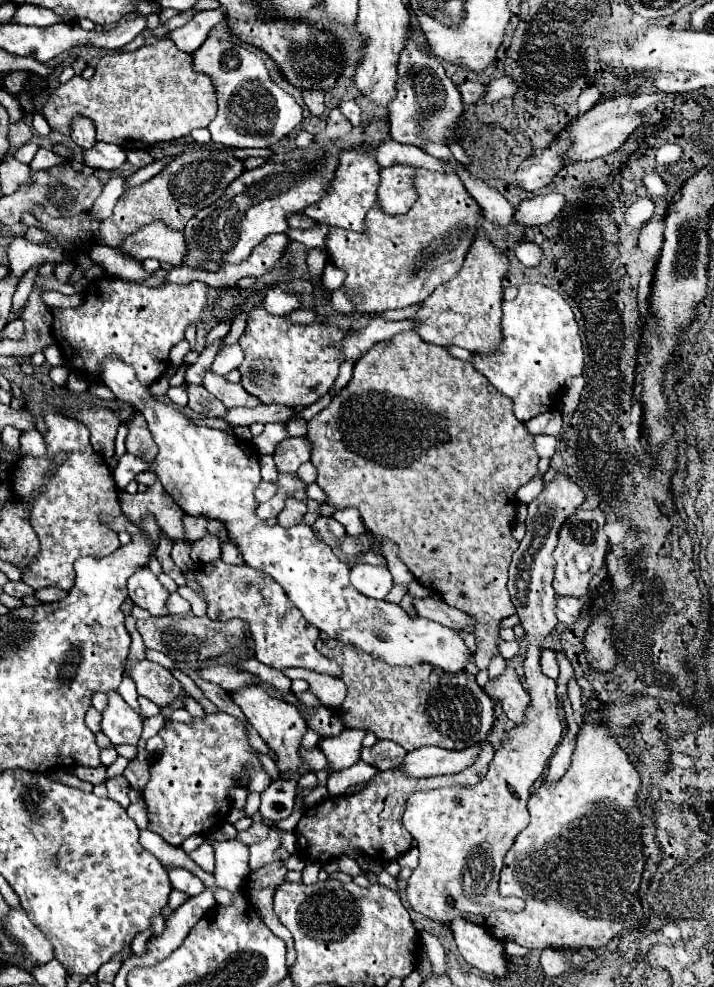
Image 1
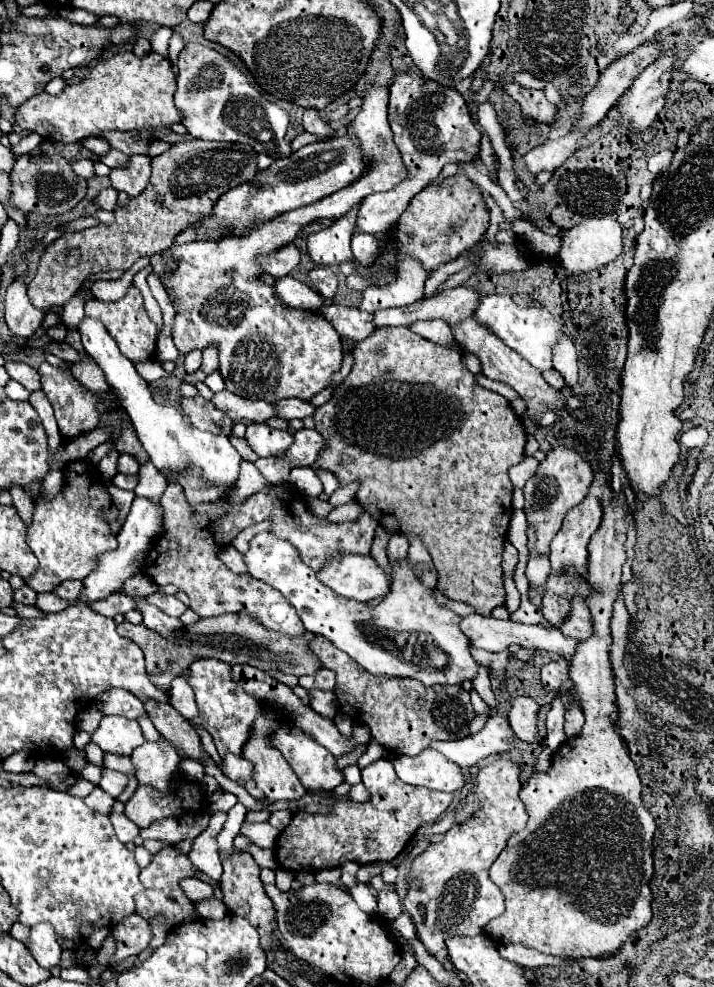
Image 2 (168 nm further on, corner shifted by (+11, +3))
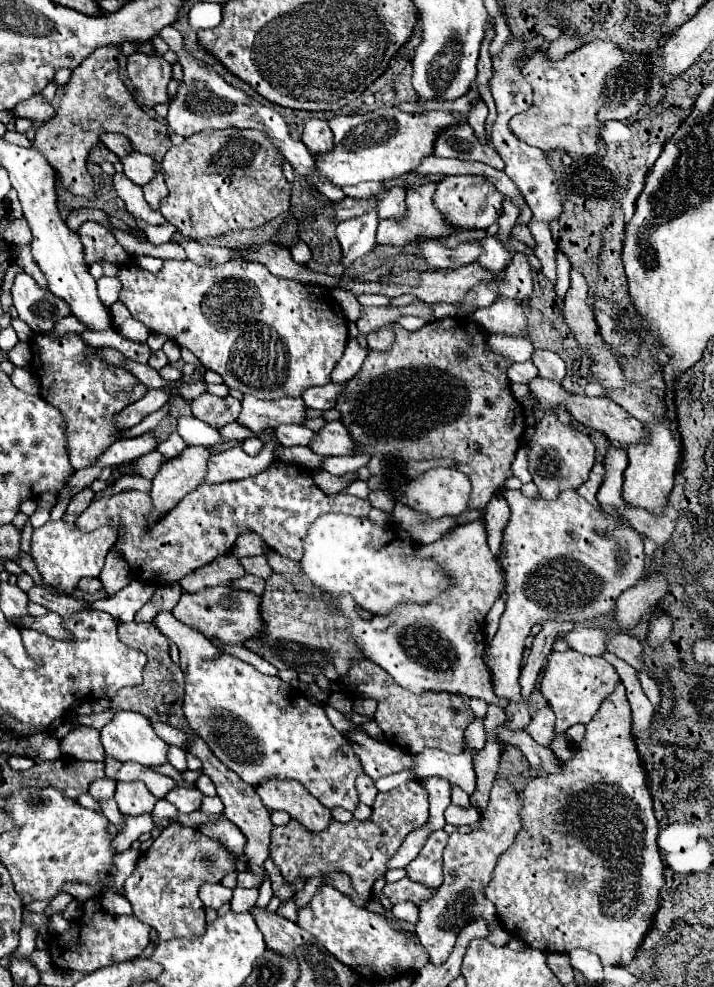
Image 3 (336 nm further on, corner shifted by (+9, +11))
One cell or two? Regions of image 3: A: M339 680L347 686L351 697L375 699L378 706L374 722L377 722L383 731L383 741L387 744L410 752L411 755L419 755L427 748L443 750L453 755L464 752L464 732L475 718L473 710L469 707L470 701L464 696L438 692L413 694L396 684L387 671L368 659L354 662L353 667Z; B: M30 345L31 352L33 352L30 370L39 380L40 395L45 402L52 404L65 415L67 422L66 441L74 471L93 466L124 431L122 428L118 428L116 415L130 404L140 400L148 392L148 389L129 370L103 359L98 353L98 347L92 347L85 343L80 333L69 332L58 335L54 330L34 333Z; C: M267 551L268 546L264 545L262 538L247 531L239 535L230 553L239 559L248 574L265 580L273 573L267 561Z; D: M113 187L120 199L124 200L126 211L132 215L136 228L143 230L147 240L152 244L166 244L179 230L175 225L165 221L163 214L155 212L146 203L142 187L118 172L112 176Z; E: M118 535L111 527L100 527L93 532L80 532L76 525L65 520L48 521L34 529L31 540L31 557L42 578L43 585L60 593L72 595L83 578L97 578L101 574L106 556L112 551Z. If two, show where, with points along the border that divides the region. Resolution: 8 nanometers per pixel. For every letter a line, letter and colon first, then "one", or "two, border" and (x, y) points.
A: one
B: one
C: two, border (266, 552), (252, 555), (239, 559)
D: two, border (132, 217), (134, 215), (151, 224), (160, 224), (166, 221)
E: one

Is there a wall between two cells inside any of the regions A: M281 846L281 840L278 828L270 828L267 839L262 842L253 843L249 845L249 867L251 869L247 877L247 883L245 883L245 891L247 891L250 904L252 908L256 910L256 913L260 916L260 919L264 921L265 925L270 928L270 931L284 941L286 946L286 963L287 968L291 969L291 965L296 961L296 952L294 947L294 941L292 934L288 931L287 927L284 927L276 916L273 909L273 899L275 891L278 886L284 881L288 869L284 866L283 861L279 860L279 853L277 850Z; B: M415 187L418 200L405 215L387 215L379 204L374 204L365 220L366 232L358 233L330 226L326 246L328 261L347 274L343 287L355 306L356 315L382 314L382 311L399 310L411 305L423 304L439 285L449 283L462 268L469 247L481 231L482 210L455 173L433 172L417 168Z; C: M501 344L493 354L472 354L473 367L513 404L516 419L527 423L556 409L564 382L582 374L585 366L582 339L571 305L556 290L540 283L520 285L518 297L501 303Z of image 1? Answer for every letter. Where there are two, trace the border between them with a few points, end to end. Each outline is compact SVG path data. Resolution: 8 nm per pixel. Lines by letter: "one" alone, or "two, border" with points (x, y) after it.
A: two, border (278, 860), (270, 861), (261, 867), (251, 870)
B: one
C: one

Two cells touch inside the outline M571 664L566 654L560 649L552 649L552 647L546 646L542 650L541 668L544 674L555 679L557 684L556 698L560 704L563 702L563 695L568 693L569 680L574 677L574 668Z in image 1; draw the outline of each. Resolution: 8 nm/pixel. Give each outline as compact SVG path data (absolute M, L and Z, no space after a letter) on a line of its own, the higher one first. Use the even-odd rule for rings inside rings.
M546 646L545 649L542 650L541 654L541 668L544 674L551 679L558 679L559 668L558 663L556 662L556 654L553 652L554 649L550 646Z
M554 649L553 652L555 652L556 654L556 662L559 665L559 677L557 680L555 680L557 684L556 698L558 698L558 701L561 704L561 702L563 702L563 695L568 693L567 687L569 680L574 677L574 668L571 666L572 663L570 662L566 654L563 653L563 651L561 651L560 649Z

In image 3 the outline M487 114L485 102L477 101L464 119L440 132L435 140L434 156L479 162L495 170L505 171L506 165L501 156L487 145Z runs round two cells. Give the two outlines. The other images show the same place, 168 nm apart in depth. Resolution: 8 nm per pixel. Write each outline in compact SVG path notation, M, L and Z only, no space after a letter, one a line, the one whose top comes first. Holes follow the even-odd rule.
M479 100L472 106L469 113L465 115L464 120L469 123L475 134L475 139L483 145L487 145L487 134L485 134L485 119L487 118L488 109L485 102Z
M464 119L440 132L435 140L434 156L488 164L490 168L500 171L505 171L506 167L494 148L475 139L471 126Z

